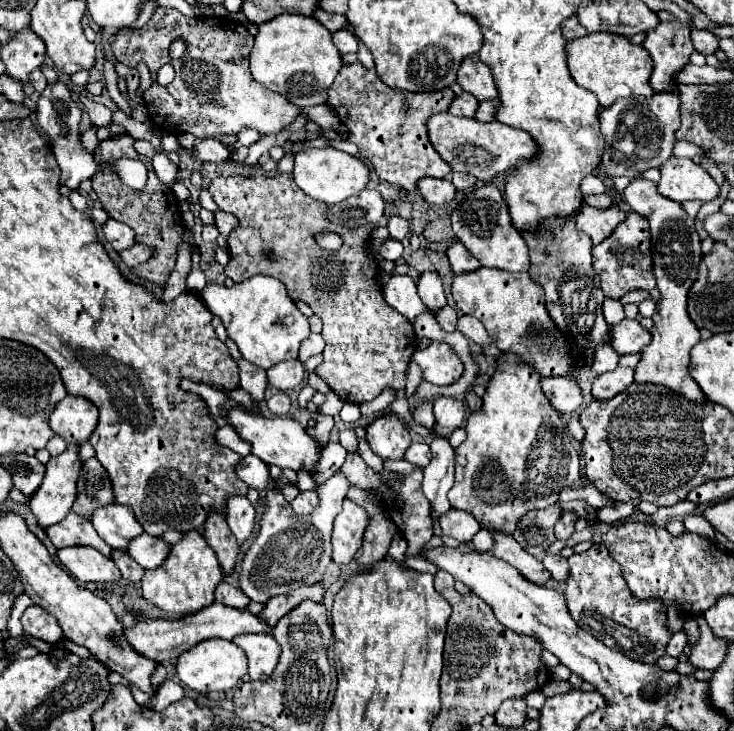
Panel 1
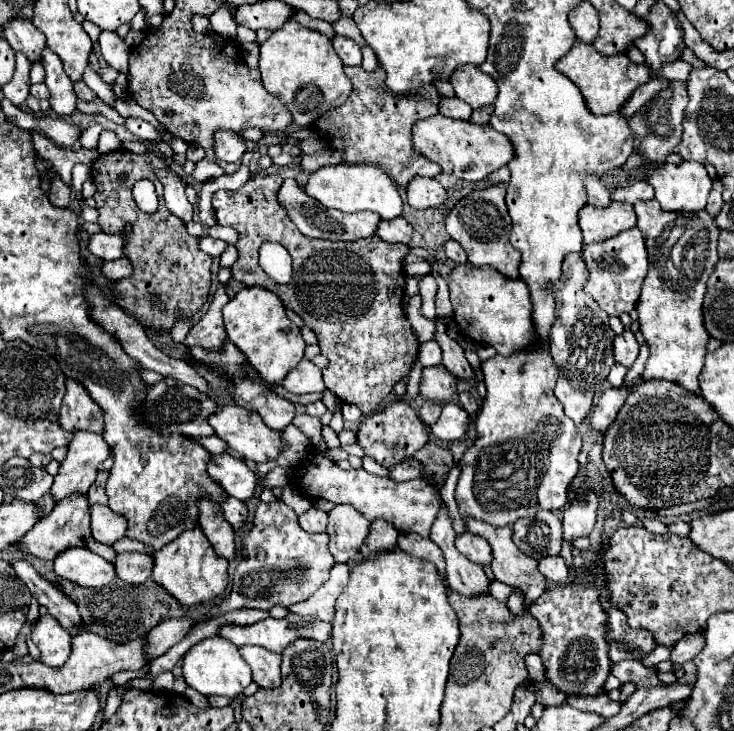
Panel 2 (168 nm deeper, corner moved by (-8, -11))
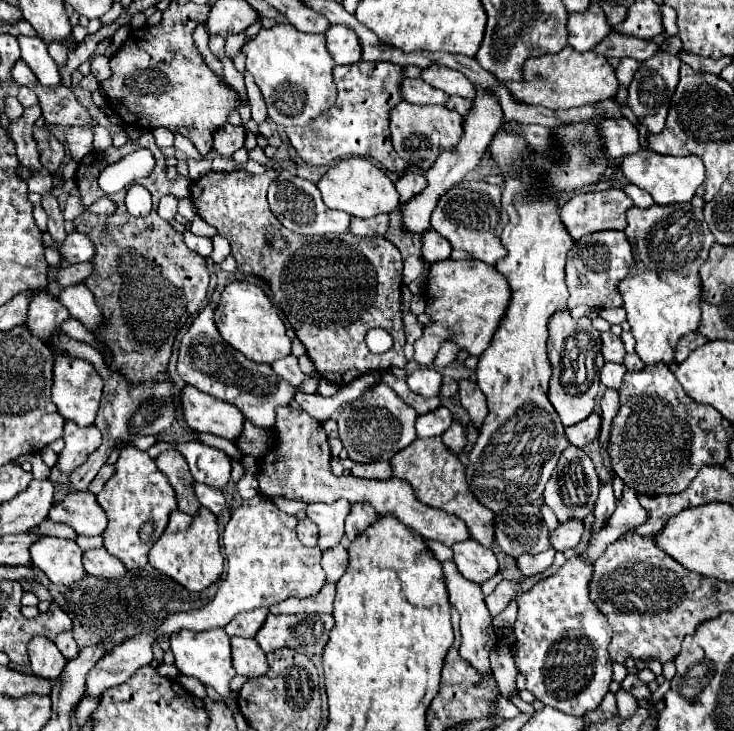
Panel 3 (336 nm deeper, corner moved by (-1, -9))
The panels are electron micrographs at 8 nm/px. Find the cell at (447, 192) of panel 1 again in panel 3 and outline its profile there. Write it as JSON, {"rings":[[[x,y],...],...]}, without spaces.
{"rings":[[[405,172],[401,178],[397,178],[395,182],[399,194],[401,194],[401,202],[409,202],[413,196],[421,194],[421,190],[427,188],[427,180],[423,174],[417,172]]]}

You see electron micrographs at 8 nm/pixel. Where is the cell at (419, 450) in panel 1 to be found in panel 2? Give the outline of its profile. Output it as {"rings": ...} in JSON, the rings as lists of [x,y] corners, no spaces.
{"rings":[[[414,458],[412,460],[404,460],[404,464],[396,464],[392,468],[388,468],[388,478],[394,482],[406,482],[406,480],[414,480],[420,478],[422,474],[422,464],[418,464]]]}

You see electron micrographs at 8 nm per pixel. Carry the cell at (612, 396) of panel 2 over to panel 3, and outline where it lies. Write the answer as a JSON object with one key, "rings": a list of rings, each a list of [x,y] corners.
{"rings":[[[593,412],[593,414],[587,416],[583,422],[577,422],[577,424],[573,424],[573,426],[569,426],[569,428],[565,430],[565,434],[567,434],[567,438],[569,438],[569,442],[571,442],[573,446],[583,448],[585,444],[589,444],[591,440],[595,440],[595,438],[599,436],[599,432],[601,432],[601,422],[603,422],[601,414]]]}

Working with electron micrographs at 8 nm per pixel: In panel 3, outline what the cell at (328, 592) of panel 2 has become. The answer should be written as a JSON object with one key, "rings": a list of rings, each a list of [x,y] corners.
{"rings":[[[335,546],[333,550],[325,550],[321,564],[327,574],[327,584],[339,582],[339,578],[347,570],[347,550],[343,546]]]}

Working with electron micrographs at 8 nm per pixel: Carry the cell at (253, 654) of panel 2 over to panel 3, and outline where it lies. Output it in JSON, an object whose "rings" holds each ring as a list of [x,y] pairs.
{"rings":[[[233,638],[233,666],[237,674],[247,678],[259,678],[267,672],[267,658],[265,652],[257,646],[253,638]]]}

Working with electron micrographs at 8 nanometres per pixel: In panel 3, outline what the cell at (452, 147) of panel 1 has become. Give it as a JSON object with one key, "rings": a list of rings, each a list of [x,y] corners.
{"rings":[[[401,102],[391,110],[391,142],[395,152],[411,166],[429,168],[441,152],[453,150],[463,134],[463,116],[445,106],[415,106]]]}

